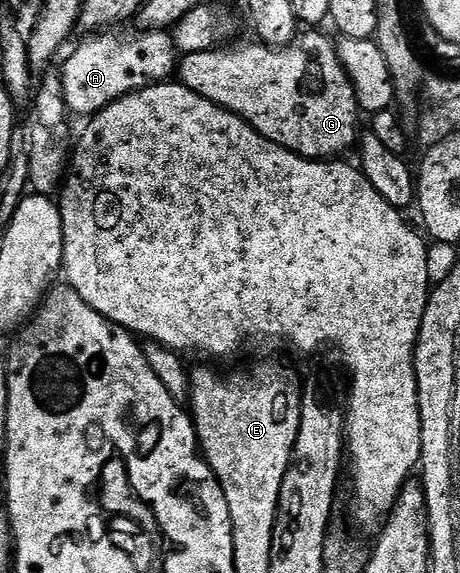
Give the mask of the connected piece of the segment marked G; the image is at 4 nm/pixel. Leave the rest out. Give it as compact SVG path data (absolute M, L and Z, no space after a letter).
M313 41L309 45L309 49L317 57L330 57L329 61L329 82L317 90L315 86L309 82L309 57L300 49L300 44L294 43L284 49L273 49L272 46L264 43L256 43L257 45L237 45L234 49L230 47L218 47L216 49L208 49L202 53L187 53L180 58L179 61L179 81L180 84L186 85L191 91L195 91L200 97L206 97L211 103L215 103L220 109L226 109L235 114L236 117L241 117L253 130L259 135L263 135L271 143L281 145L285 149L289 149L292 153L298 153L300 157L312 157L314 159L329 159L334 155L345 155L349 148L356 146L359 141L359 133L357 137L357 113L359 114L359 102L357 95L353 90L352 83L349 82L349 77L345 74L345 69L341 66L341 60L334 55L335 45L329 41Z

